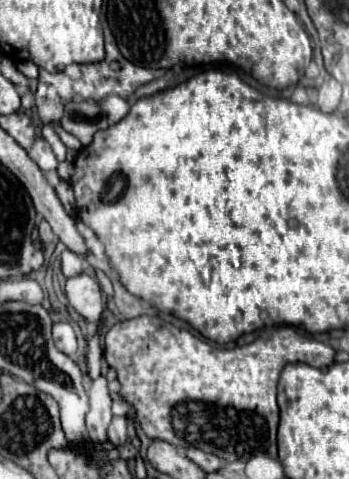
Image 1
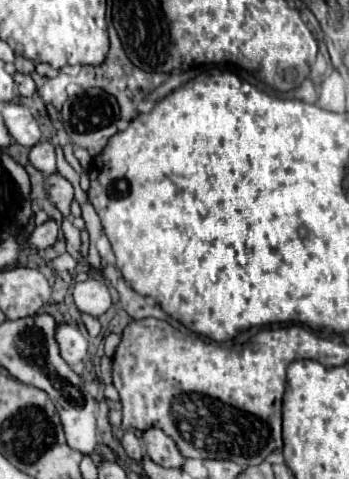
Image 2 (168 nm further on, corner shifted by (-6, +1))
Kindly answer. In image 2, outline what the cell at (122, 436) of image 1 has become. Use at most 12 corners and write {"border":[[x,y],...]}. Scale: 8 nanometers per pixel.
{"border":[[125,431],[121,445],[131,459],[141,459],[141,441]]}

